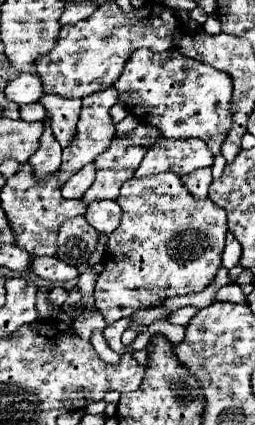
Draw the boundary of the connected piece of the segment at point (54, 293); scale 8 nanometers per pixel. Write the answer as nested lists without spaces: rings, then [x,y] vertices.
[[[51,288],[49,292],[47,292],[47,300],[53,304],[53,306],[63,306],[65,302],[67,302],[67,290],[65,288]]]

